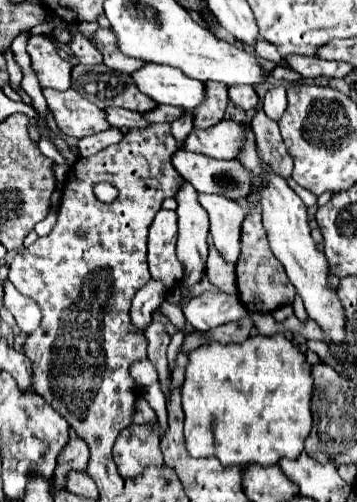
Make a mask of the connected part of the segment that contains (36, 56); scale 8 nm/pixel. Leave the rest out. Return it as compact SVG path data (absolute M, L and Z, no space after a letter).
M33 35L29 39L27 53L31 55L31 65L33 65L33 71L37 73L41 87L53 87L59 91L67 91L71 87L73 63L65 61L57 53L49 37Z

